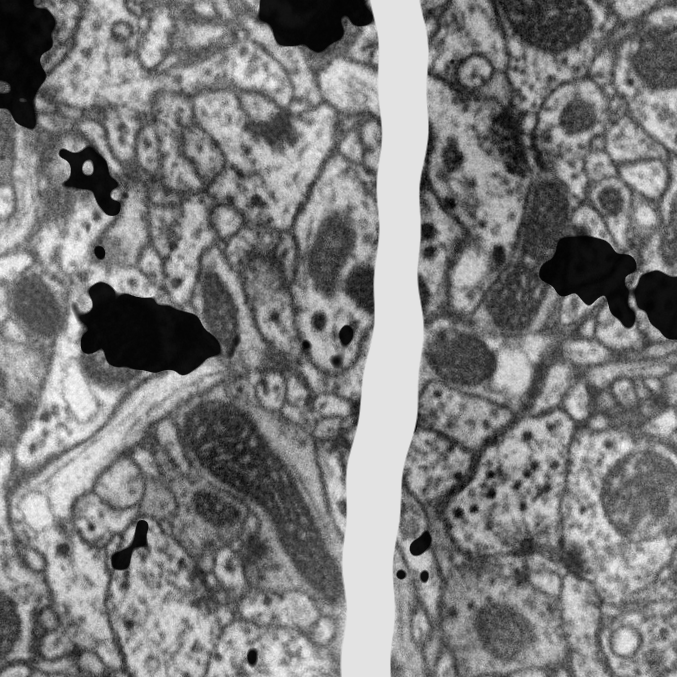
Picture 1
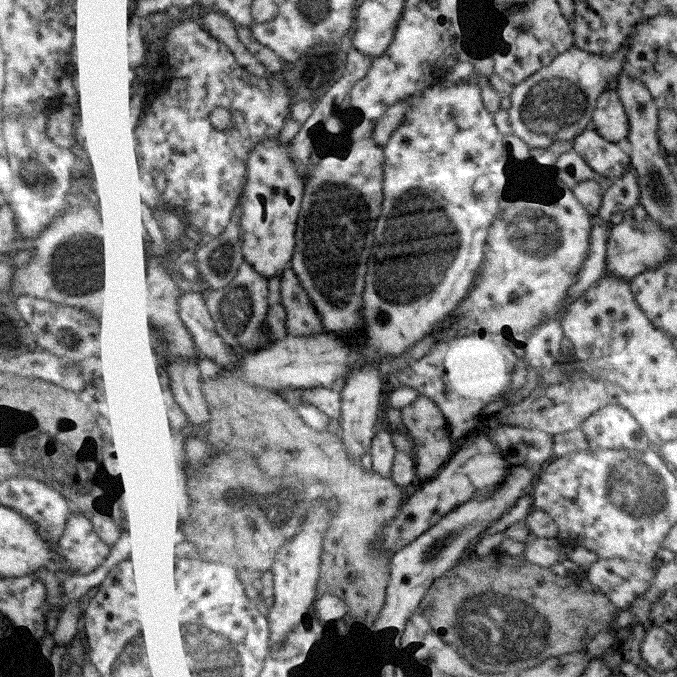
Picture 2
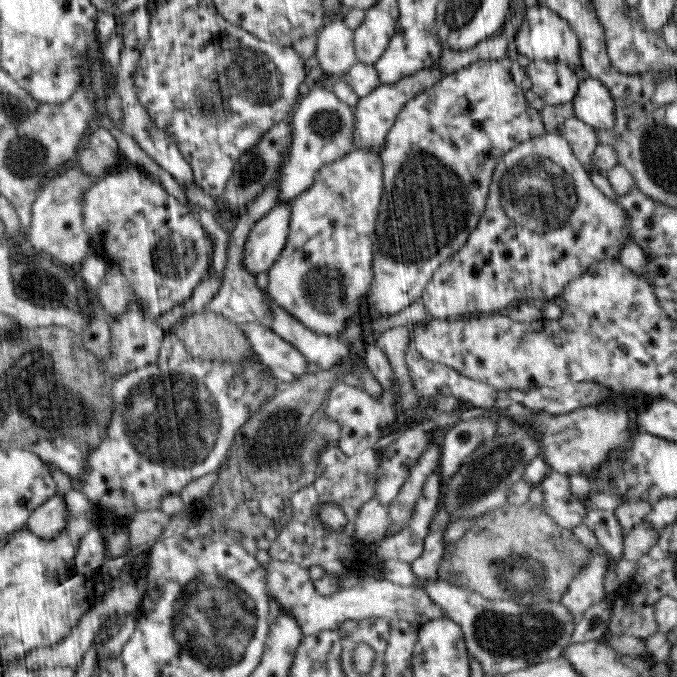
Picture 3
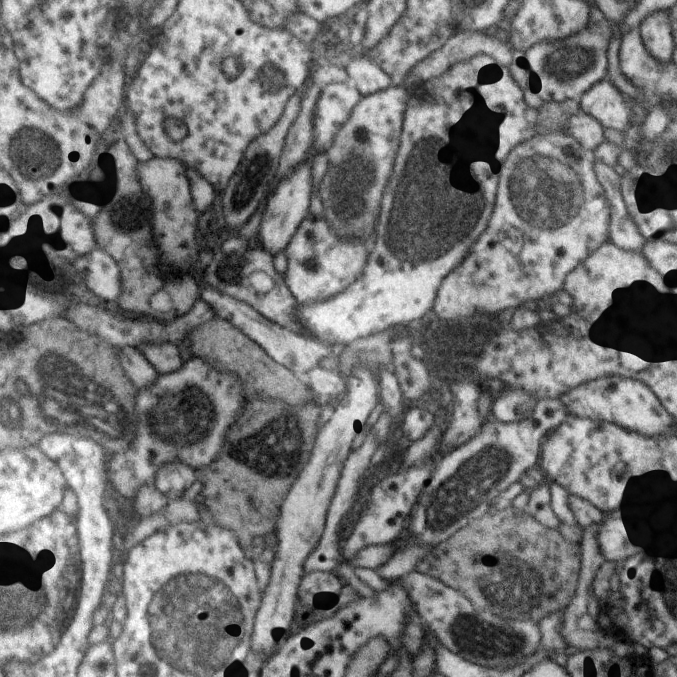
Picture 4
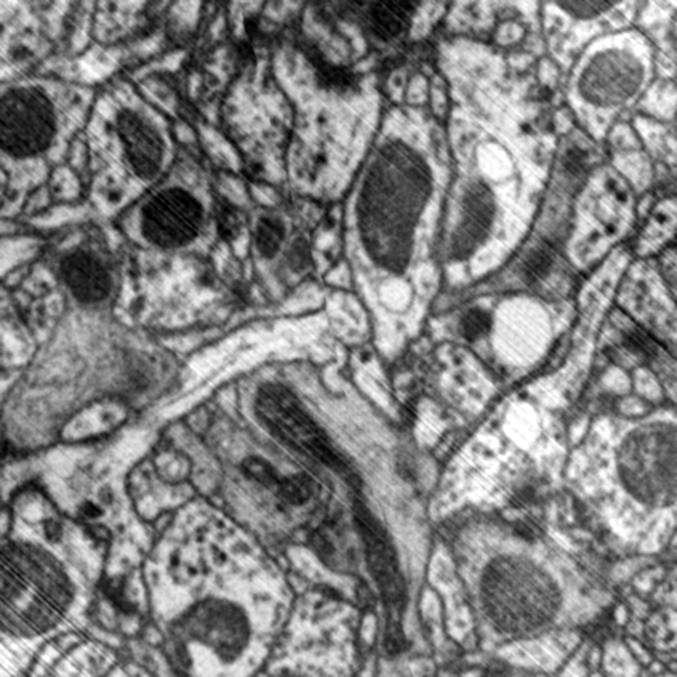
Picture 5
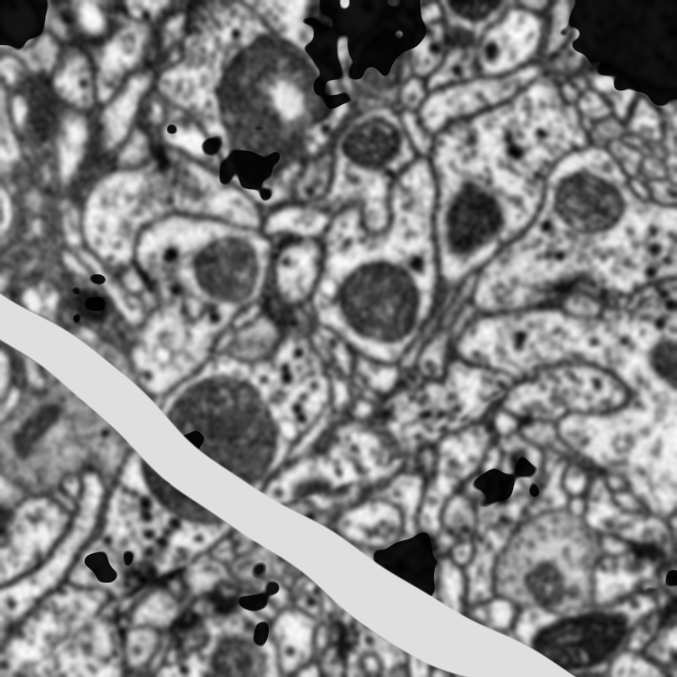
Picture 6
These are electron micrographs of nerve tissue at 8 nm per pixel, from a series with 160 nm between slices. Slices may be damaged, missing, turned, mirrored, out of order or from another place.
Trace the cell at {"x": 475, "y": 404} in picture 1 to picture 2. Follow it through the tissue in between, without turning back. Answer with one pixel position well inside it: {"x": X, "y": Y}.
{"x": 422, "y": 421}

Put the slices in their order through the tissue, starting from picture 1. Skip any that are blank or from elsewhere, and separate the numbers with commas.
1, 5, 2, 4, 3, 6

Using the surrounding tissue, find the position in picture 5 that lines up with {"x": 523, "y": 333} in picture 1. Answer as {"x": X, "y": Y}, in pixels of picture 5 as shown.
{"x": 531, "y": 294}

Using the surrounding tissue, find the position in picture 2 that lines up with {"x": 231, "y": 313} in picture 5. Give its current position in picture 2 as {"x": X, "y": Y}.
{"x": 188, "y": 350}

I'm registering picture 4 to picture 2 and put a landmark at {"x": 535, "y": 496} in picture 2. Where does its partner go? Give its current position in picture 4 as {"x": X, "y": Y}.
{"x": 538, "y": 455}

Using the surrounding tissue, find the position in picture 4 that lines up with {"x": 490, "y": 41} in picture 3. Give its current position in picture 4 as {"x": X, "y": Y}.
{"x": 502, "y": 36}

